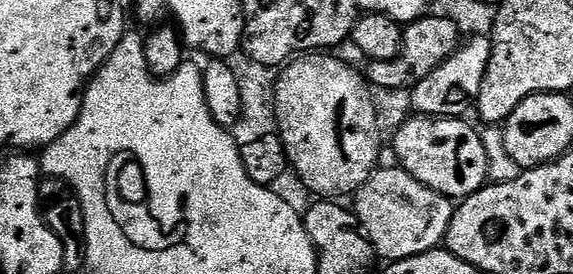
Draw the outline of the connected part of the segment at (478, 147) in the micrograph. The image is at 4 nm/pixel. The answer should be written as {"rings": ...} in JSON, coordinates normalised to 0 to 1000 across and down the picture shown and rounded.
{"rings":[[[723,420],[684,485],[691,595],[717,650],[752,693],[803,737],[846,682],[853,657],[852,577],[832,467],[810,453],[805,431],[757,431]]]}

